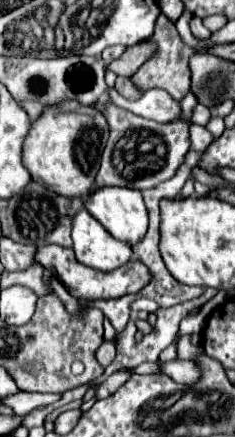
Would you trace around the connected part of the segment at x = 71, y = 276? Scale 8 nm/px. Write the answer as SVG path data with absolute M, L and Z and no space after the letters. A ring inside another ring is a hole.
M45 245L45 247L39 247L39 251L37 251L37 263L41 263L45 269L51 269L55 273L55 277L65 285L65 289L81 301L119 299L119 297L129 295L129 293L139 293L151 281L149 269L137 257L133 257L125 267L121 267L121 271L111 271L109 275L101 275L101 271L93 271L91 267L77 263L73 249L65 249L65 247L57 247L57 245Z

